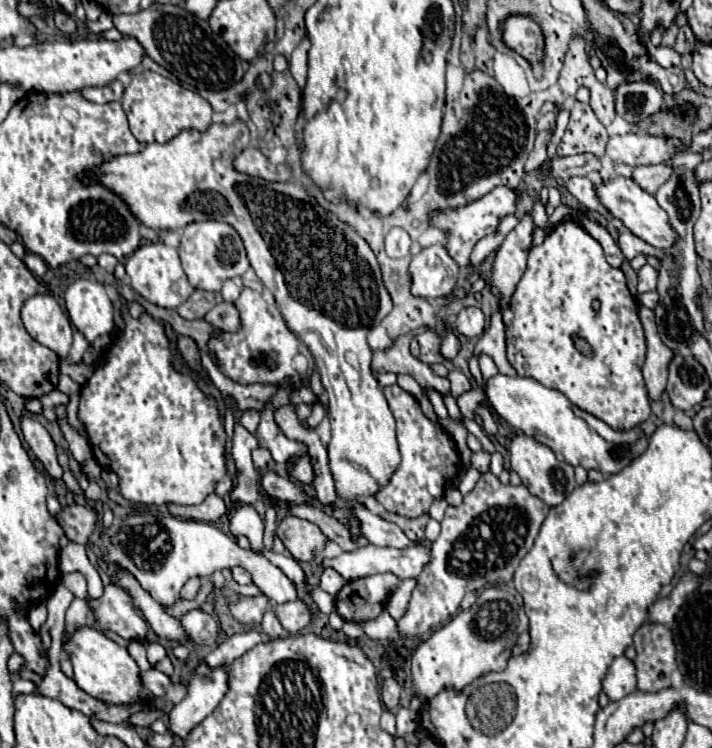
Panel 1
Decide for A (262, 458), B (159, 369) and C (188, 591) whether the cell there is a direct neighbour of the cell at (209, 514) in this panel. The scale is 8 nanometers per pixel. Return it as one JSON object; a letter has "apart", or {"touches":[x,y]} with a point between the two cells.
{"A":"apart","B":{"touches":[189,504]},"C":"apart"}

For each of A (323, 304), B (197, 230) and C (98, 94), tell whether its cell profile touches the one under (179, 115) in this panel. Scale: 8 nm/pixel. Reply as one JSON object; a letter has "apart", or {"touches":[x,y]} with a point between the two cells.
{"A":{"touches":[179,133]},"B":"apart","C":{"touches":[123,92]}}

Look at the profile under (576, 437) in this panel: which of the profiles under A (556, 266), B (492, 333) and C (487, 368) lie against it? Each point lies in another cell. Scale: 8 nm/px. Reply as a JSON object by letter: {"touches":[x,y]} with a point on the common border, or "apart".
{"A":{"touches":[574,404]},"B":{"touches":[507,375]},"C":{"touches":[491,377]}}

